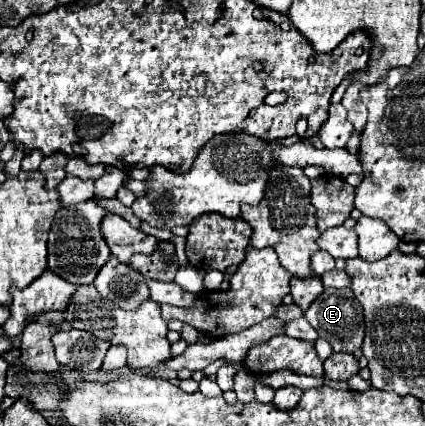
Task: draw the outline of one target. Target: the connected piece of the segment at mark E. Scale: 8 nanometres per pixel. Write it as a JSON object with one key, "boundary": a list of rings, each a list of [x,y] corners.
{"boundary":[[[329,287],[329,289],[325,289],[311,303],[309,311],[305,313],[305,319],[313,325],[313,329],[319,333],[319,337],[323,337],[325,341],[329,341],[329,345],[333,347],[335,353],[355,353],[363,345],[365,315],[363,315],[363,307],[355,299],[351,287],[345,287],[345,289]]]}

